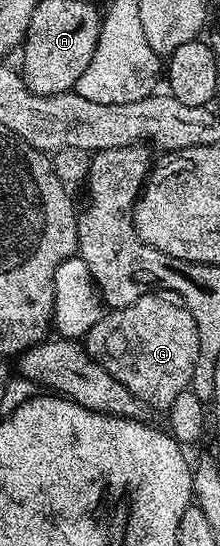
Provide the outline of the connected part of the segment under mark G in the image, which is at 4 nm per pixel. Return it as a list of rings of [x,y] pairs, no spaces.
[[[148,294],[124,308],[104,311],[102,318],[88,330],[85,347],[140,404],[148,409],[166,410],[177,394],[191,387],[199,353],[197,322],[193,322],[193,314],[178,299]]]

